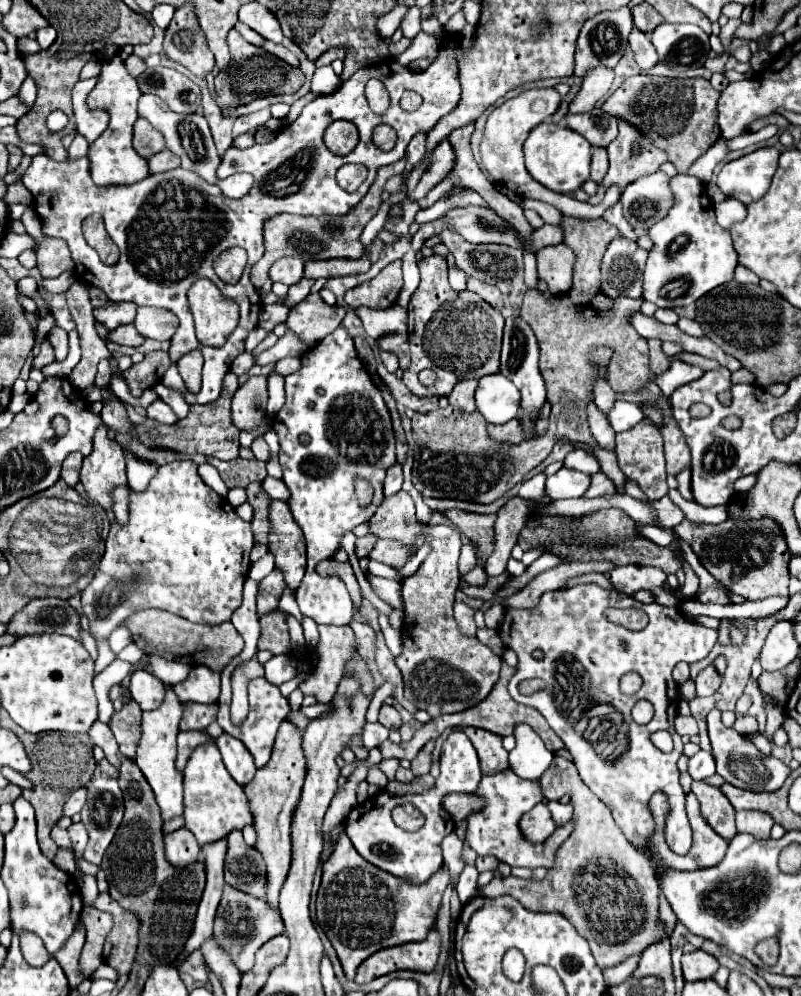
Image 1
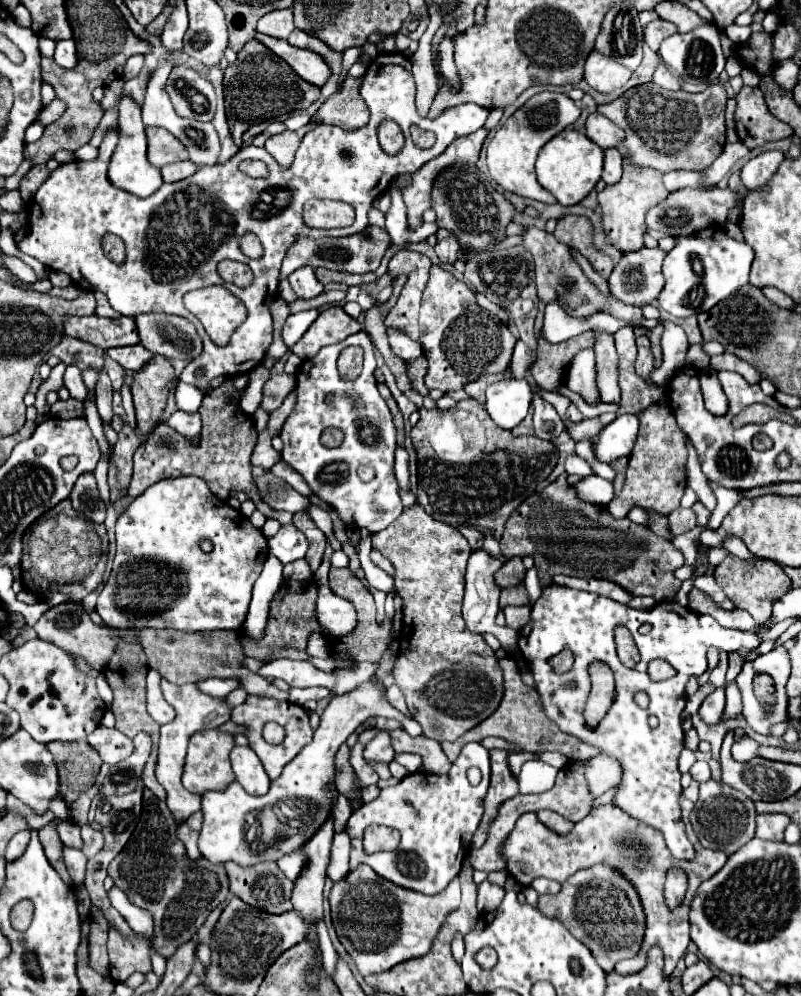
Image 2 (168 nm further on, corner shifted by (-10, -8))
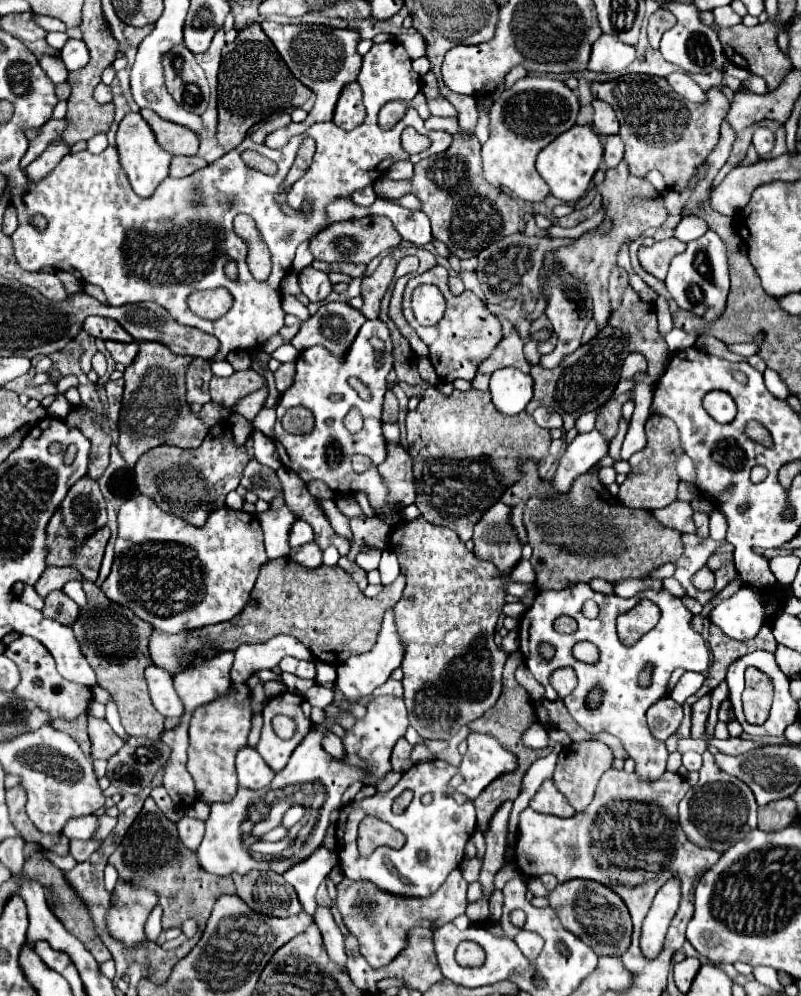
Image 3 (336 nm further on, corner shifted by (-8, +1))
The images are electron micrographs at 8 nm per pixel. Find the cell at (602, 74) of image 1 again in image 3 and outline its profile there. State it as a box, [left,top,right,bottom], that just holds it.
[588,35,636,73]

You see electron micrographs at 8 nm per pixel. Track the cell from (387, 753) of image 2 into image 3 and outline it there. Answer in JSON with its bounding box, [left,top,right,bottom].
[344,697,408,785]

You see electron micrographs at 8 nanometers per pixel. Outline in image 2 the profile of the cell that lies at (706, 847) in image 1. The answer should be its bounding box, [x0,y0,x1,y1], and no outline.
[504,796,726,978]

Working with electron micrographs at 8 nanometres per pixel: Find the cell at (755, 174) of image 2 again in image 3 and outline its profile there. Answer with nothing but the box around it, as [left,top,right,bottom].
[754,127,774,157]

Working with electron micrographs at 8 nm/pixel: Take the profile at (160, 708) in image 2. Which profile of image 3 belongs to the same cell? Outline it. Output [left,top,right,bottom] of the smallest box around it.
[146,665,184,717]

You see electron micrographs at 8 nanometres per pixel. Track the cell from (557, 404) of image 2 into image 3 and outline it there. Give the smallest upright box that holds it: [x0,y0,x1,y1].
[478,331,530,375]

